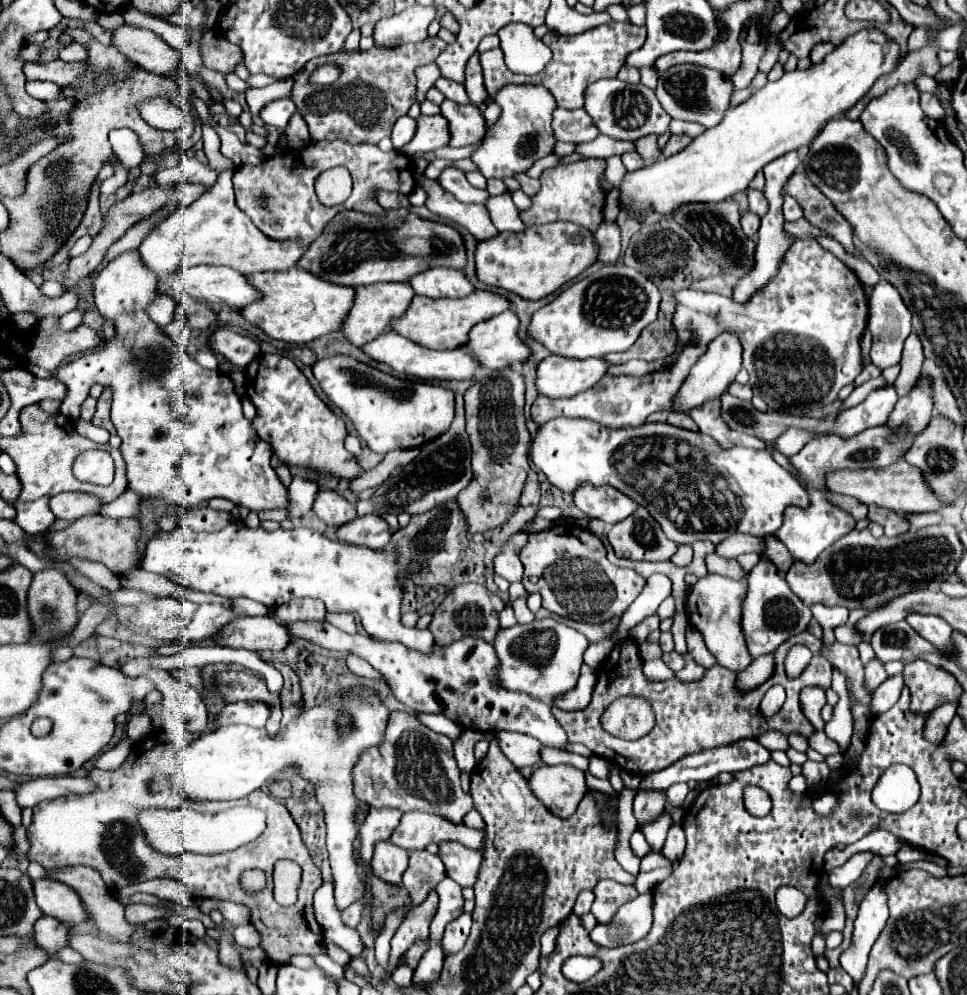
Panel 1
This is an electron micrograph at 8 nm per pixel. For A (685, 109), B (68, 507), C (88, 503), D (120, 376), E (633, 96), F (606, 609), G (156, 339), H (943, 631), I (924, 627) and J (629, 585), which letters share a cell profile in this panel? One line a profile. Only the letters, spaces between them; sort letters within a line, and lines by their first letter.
A
B C
D G
E
F J
H I

